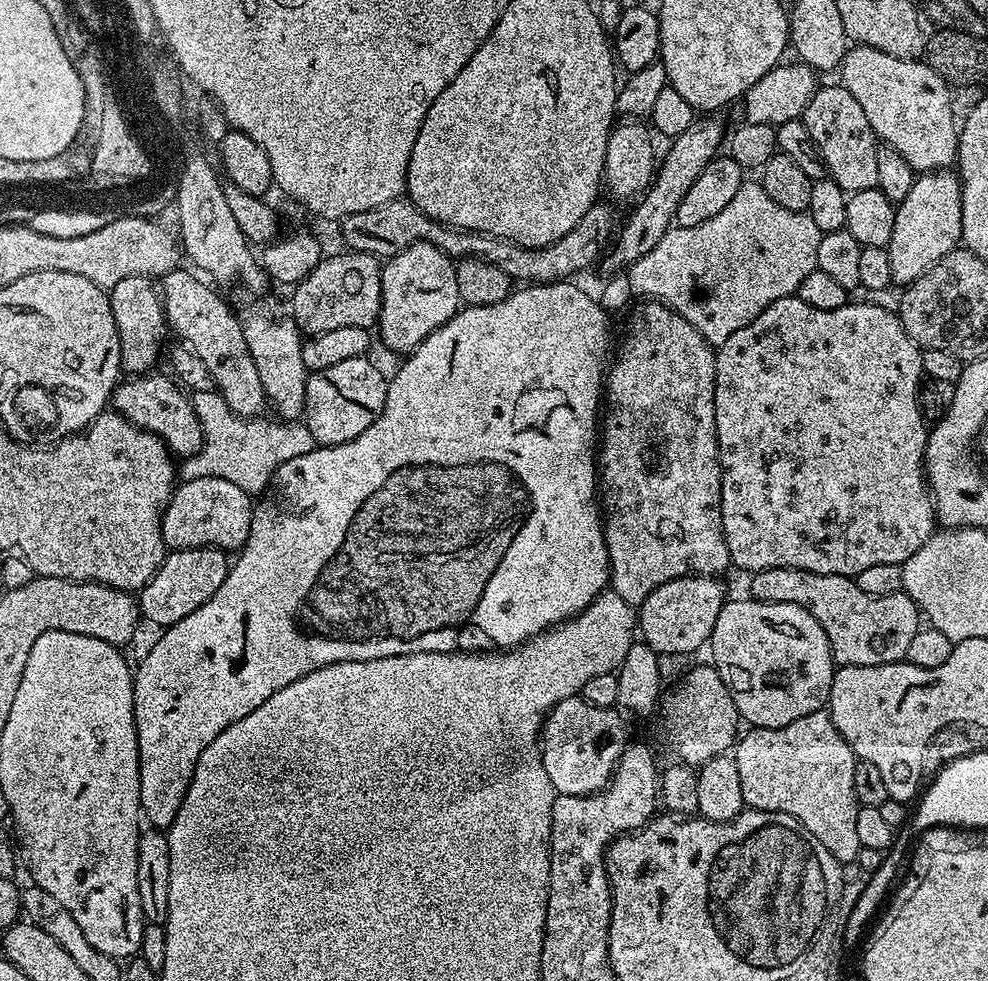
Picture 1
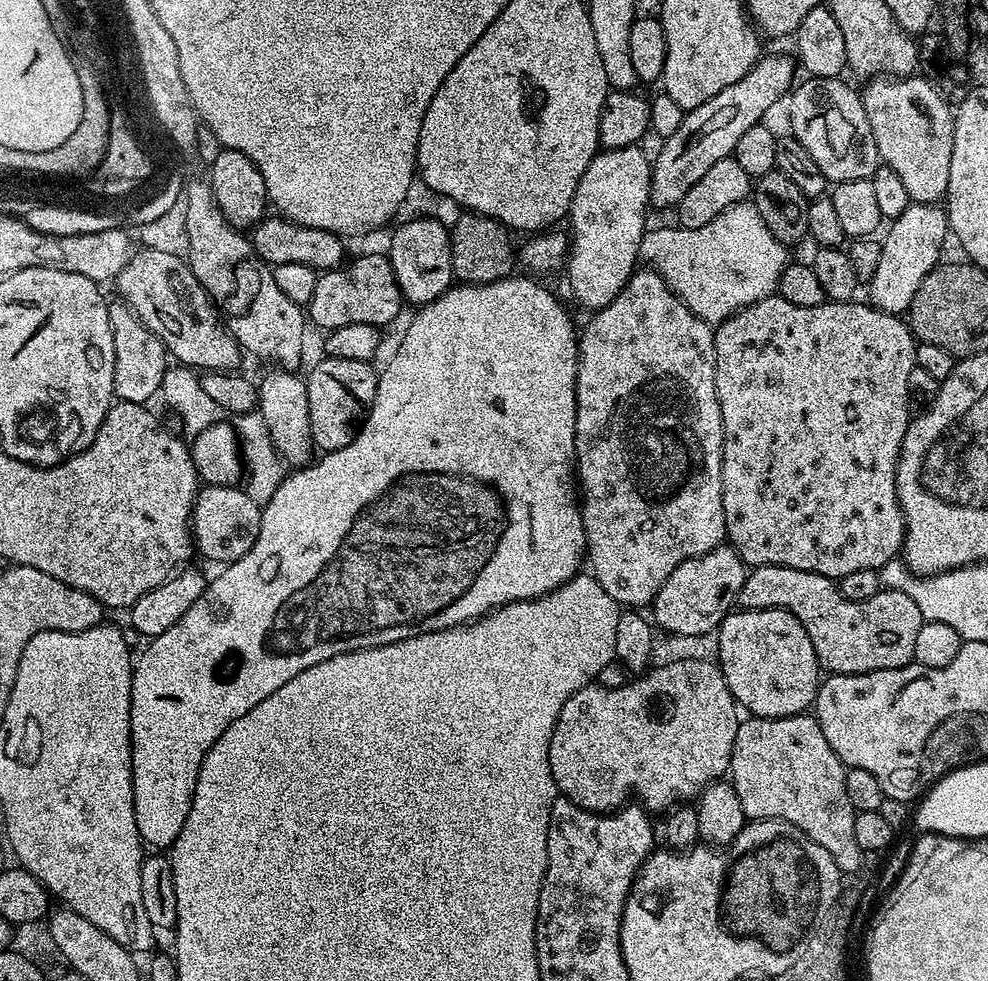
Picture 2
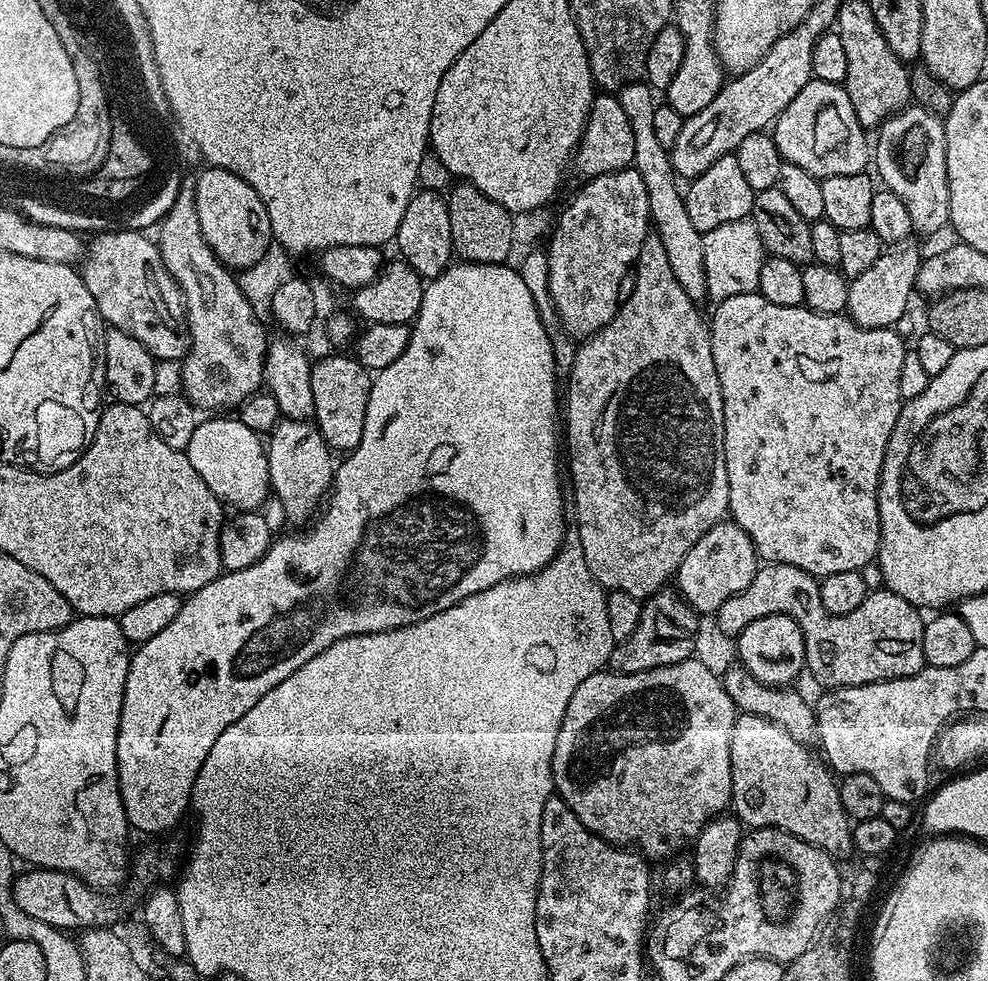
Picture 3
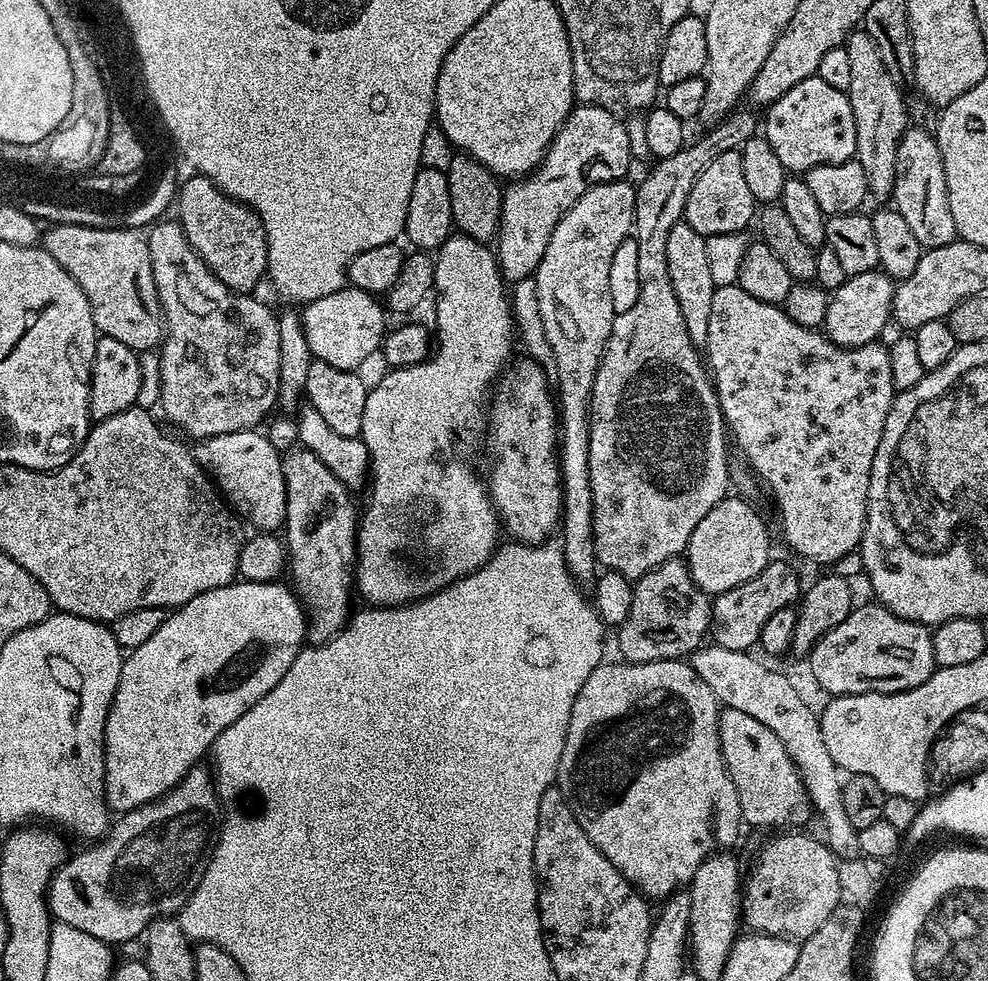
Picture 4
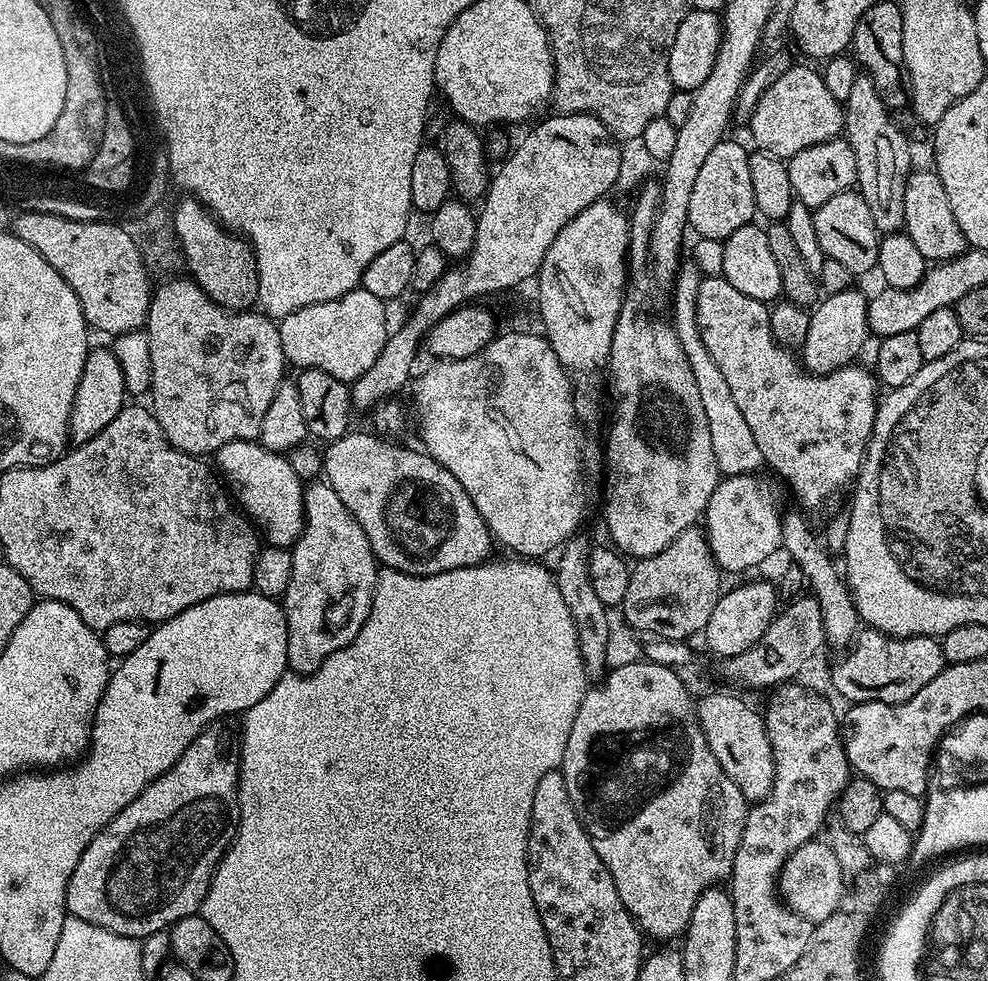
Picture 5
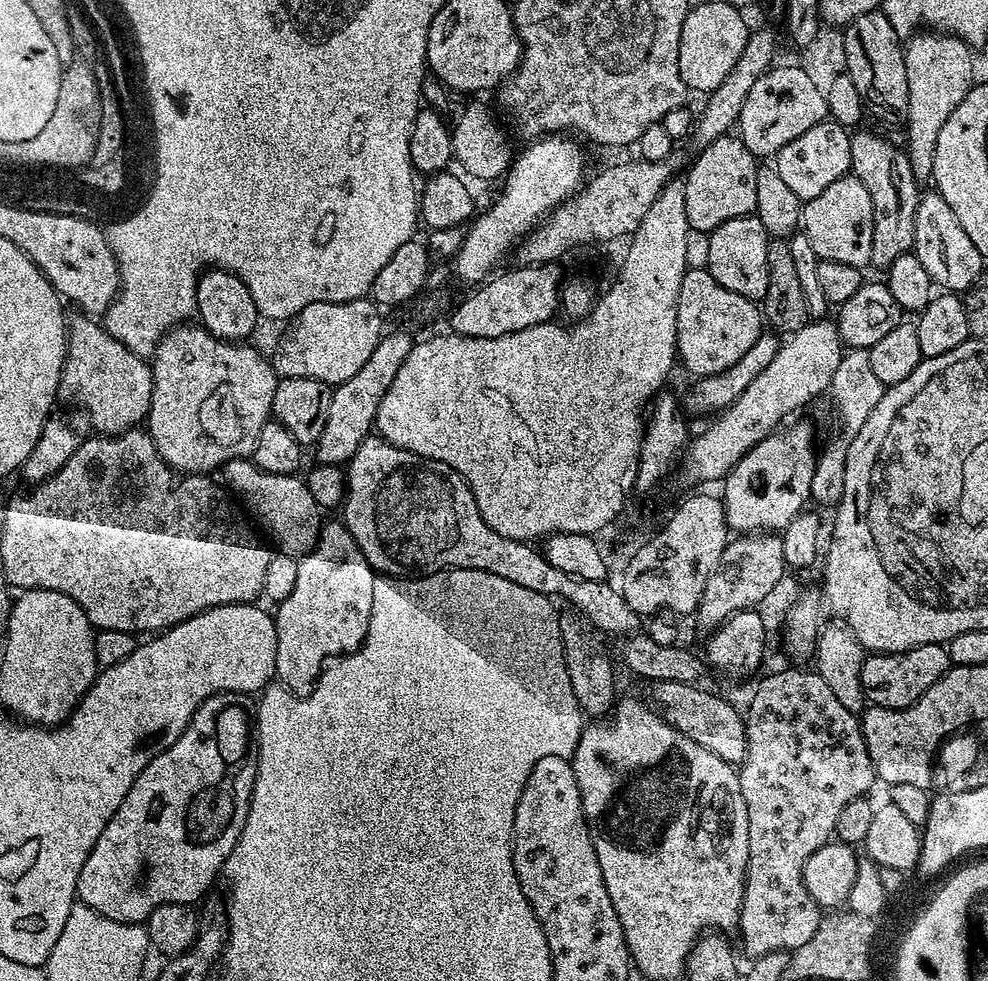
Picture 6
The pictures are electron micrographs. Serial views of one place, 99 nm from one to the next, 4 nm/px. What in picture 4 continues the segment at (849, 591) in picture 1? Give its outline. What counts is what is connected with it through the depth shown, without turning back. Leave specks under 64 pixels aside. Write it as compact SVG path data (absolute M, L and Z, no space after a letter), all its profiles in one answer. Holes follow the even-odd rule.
M773 559L762 574L754 574L750 582L742 582L742 586L734 586L734 590L726 590L712 600L711 639L716 646L726 647L727 650L747 652L755 649L760 642L762 626L766 626L766 618L780 608L795 605L801 595L802 583L796 577L795 570ZM871 603L853 607L851 614L816 644L814 667L818 683L829 697L914 690L937 669L929 625L903 620L883 604Z

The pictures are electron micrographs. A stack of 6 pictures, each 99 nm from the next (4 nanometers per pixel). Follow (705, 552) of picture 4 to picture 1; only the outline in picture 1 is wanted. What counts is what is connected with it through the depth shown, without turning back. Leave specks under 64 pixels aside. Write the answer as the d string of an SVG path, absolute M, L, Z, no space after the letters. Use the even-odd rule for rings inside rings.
M683 576L658 586L638 606L638 632L643 643L657 653L696 654L712 638L718 610L726 599L721 581L714 576Z

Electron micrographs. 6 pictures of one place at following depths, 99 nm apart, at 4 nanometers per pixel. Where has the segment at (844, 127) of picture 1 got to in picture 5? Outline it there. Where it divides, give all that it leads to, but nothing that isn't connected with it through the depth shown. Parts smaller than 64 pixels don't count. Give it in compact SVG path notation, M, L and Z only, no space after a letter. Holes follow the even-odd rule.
M797 63L774 86L770 86L758 98L750 121L752 140L762 152L781 158L798 154L806 146L818 146L827 140L837 139L844 130L844 110L841 101L826 90L826 82L819 71Z

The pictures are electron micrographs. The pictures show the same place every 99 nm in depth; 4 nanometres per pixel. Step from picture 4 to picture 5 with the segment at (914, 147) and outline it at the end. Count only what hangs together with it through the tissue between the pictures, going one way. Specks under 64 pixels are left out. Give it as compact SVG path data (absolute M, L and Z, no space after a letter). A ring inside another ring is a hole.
M934 170L928 172L909 171L904 203L904 227L910 242L918 246L918 251L929 262L943 262L958 258L969 247L958 222L954 222L954 210L950 210L950 198L942 186L940 176Z

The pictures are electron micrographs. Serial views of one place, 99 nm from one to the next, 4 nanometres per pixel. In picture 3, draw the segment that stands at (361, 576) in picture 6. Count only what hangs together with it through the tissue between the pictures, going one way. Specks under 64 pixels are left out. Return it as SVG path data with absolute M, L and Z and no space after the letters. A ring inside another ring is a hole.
M281 419L266 440L270 466L270 492L279 500L283 515L288 515L296 526L311 521L325 503L338 467L333 449L322 438L315 423L307 420Z

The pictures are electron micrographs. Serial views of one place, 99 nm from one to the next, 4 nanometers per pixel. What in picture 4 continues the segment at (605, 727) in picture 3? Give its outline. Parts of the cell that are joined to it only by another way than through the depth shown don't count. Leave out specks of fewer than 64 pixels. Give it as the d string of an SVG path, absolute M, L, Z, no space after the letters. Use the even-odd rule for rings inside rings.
M681 658L678 660L659 660L658 662L642 662L641 664L608 664L602 662L582 682L582 690L578 690L578 698L574 698L574 710L570 710L570 722L566 730L566 742L562 746L560 765L556 771L556 778L560 793L564 796L568 808L574 814L578 826L606 854L606 858L624 877L631 882L632 887L645 898L663 901L671 892L677 891L681 886L687 885L692 876L706 862L706 858L714 852L731 849L732 843L740 836L742 817L738 790L724 765L722 750L720 749L720 713L722 705L714 698L714 690L706 686L706 682L695 673L689 661Z

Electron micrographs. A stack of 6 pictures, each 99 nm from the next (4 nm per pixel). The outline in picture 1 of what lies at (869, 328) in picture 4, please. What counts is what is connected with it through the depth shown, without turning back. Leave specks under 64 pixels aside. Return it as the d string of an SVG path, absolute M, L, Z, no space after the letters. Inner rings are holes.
M952 170L925 172L916 176L910 194L896 204L894 234L890 234L888 257L890 274L900 286L914 283L930 266L934 266L946 254L961 243L962 190L960 177Z

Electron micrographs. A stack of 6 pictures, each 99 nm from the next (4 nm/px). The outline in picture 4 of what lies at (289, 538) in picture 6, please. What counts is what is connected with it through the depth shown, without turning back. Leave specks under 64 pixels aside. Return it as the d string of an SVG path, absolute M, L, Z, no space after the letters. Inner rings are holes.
M263 431L218 434L199 441L195 447L191 449L194 459L200 463L201 468L210 473L223 499L245 521L248 519L256 527L253 529L264 534L283 529L286 518L286 492L282 453L268 441Z

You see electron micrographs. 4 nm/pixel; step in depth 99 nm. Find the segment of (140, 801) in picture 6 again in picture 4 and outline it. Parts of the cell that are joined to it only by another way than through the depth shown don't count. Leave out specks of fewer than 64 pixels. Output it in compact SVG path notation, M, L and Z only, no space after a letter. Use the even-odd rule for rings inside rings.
M204 766L191 768L183 778L179 780L165 796L161 796L159 800L153 800L150 804L143 804L140 808L130 808L127 812L119 817L120 820L109 827L106 835L95 841L85 852L80 852L77 856L69 855L61 864L55 875L52 876L52 884L48 888L48 910L52 914L53 921L65 924L66 926L74 926L78 930L86 930L86 934L94 934L94 938L98 938L101 942L109 946L117 946L116 944L124 944L127 940L143 937L148 931L153 920L161 918L172 918L179 913L185 902L194 894L194 890L198 886L198 882L202 882L202 874L204 867L208 864L209 853L216 846L216 838L218 835L218 825L222 820L222 801L216 794L216 781L213 773L204 769Z

